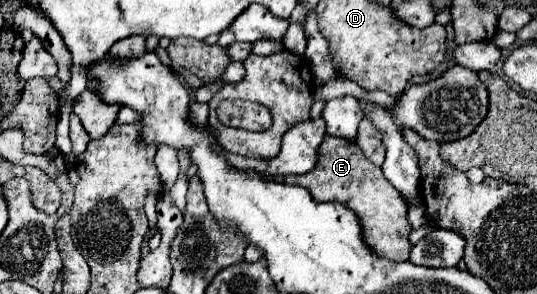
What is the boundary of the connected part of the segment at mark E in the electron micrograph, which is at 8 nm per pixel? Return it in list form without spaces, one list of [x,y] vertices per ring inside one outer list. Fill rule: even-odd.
[[[325,136],[321,148],[319,148],[319,162],[313,172],[307,172],[303,176],[285,176],[283,182],[303,186],[311,192],[313,200],[317,202],[329,202],[337,200],[345,206],[349,206],[363,226],[365,242],[379,254],[389,260],[409,260],[411,252],[411,224],[407,220],[409,204],[403,200],[403,196],[385,180],[379,166],[373,166],[357,148],[353,140],[345,140],[339,136]]]

